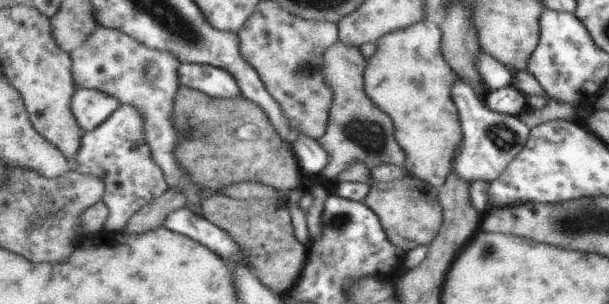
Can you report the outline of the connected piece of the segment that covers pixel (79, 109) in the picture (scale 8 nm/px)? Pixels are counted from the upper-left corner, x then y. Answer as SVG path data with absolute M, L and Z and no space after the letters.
M82 87L73 98L73 111L86 132L101 127L117 114L123 102L103 90Z

